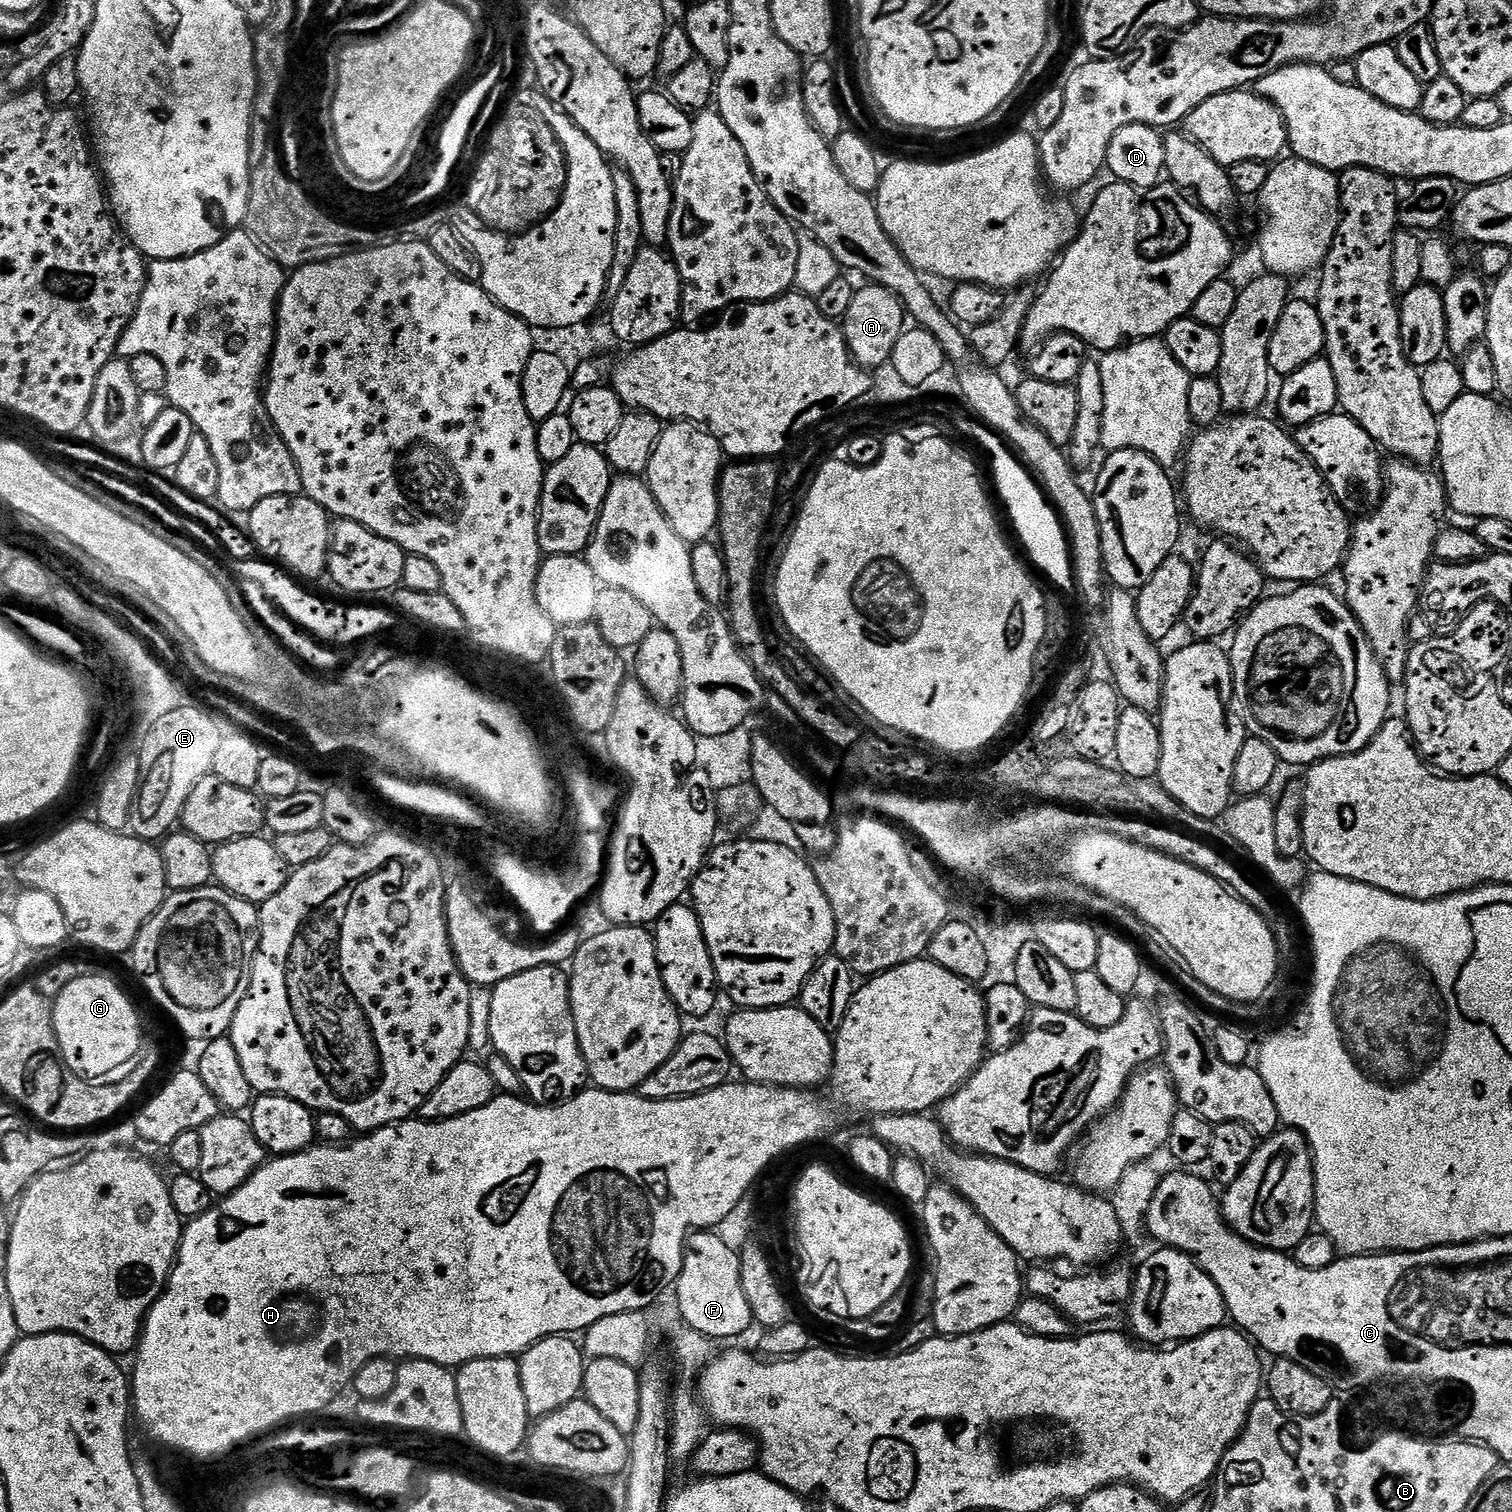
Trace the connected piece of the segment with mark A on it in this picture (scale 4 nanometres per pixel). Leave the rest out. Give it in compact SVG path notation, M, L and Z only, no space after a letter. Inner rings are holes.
M865 283L856 288L854 302L850 302L850 310L846 310L842 321L844 341L852 359L865 370L877 370L889 363L894 350L894 342L906 330L906 313L904 305L890 290L880 284Z

